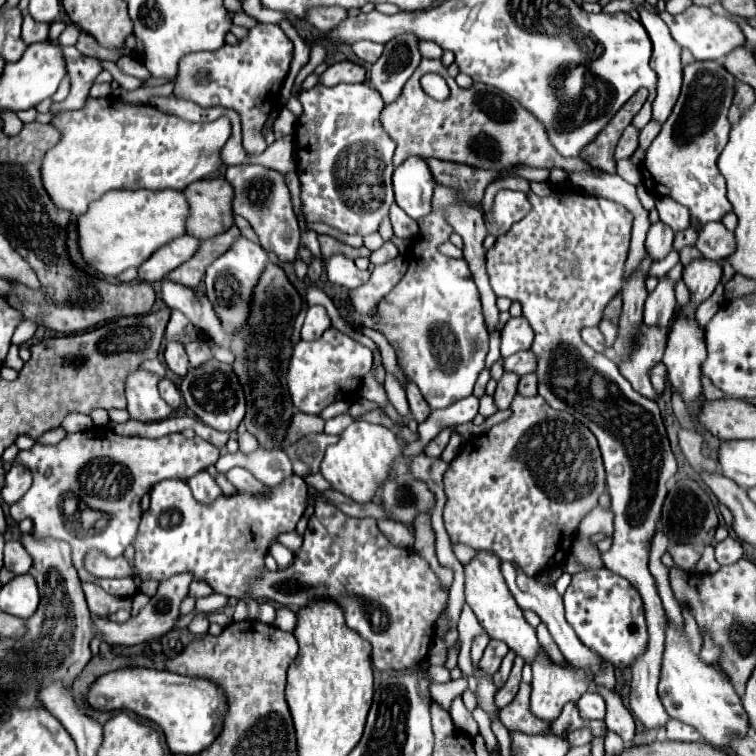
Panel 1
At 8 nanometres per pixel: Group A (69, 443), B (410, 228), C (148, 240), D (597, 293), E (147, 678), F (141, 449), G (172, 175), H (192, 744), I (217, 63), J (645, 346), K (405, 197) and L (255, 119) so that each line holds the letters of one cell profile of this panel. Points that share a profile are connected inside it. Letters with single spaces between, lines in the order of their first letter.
A F
B
C
D
E H
G
I L
J
K

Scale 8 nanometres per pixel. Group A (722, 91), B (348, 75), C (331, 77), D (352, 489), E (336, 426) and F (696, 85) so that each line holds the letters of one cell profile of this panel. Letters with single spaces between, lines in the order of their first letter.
A F
B C
D
E

